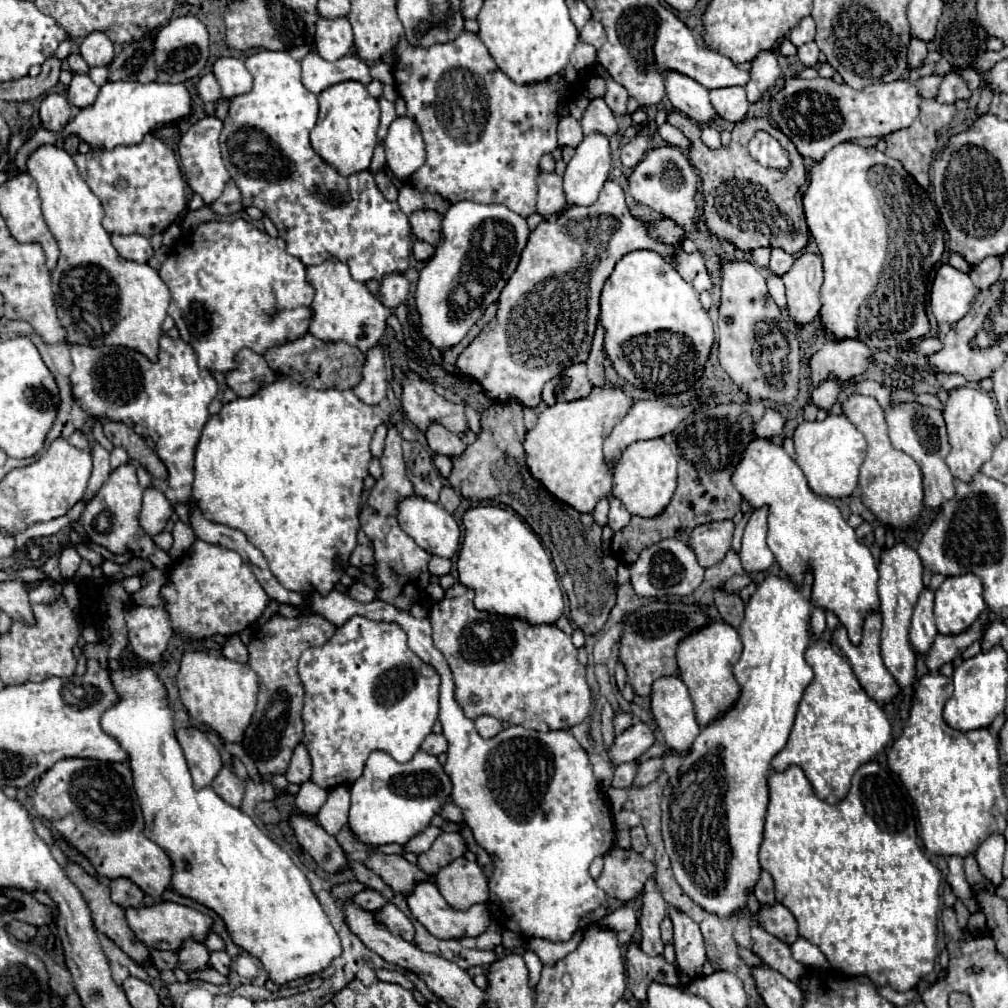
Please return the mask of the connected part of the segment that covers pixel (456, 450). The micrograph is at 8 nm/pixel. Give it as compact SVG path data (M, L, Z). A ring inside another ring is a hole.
M436 423L430 425L430 429L426 431L426 439L432 453L436 455L446 455L452 459L452 457L462 455L462 451L466 451L466 443L458 435L454 435L452 431Z

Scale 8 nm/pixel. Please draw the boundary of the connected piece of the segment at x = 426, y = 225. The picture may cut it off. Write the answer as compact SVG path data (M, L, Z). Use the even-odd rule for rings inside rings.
M420 209L410 215L410 229L416 235L416 239L426 241L430 245L438 245L442 241L440 229L432 221L432 209Z

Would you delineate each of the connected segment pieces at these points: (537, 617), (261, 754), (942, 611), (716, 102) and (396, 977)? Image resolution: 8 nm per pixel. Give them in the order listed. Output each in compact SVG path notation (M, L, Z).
M478 505L464 513L462 527L464 527L464 541L462 541L458 565L456 565L458 581L476 591L476 597L474 597L476 609L510 615L510 617L520 617L534 625L556 623L556 619L564 613L562 589L558 583L558 575L556 575L552 557L544 551L540 537L528 527L528 523L508 507Z
M300 615L296 619L272 617L258 633L258 637L248 645L250 667L258 675L258 707L252 717L250 727L244 735L244 749L256 761L256 767L262 775L286 773L294 747L302 741L302 701L304 687L298 677L298 659L300 653L308 647L324 645L336 627L320 615Z
M972 573L946 577L934 591L934 619L936 629L942 635L958 635L966 631L984 609L982 583Z
M744 87L712 89L710 101L722 119L744 119L748 113L748 107L750 107Z
M381 969L376 970L375 973L380 981L397 983L408 990L414 990L413 983L409 980L408 977L406 977L404 973L400 971L398 972L397 970L389 971Z

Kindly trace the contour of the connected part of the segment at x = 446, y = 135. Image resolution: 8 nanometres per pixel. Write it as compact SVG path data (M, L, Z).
M468 31L456 41L438 43L428 49L412 47L406 39L394 49L398 51L398 61L392 65L394 85L404 97L408 115L416 119L426 143L426 163L410 177L410 183L424 193L442 195L450 203L468 199L476 203L500 203L522 217L534 213L538 161L544 153L552 153L558 147L558 105L568 99L564 79L558 83L540 81L532 85L516 85L498 69L480 37Z

